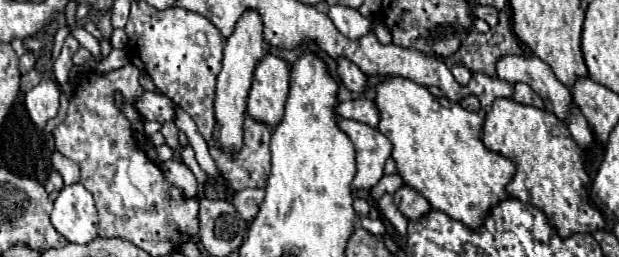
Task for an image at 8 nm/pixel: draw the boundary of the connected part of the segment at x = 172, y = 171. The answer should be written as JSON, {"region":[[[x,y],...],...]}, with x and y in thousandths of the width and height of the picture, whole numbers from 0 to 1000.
{"region":[[[275,619],[275,626],[258,634],[258,658],[262,658],[262,673],[268,681],[268,696],[278,720],[284,720],[284,728],[294,735],[294,751],[300,767],[317,767],[317,751],[320,751],[317,689],[313,689],[313,673],[297,634],[288,634],[288,626]]]}

